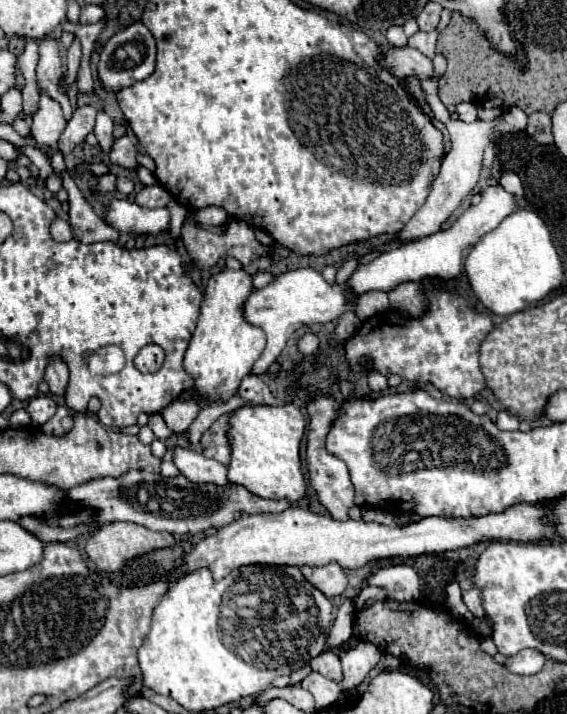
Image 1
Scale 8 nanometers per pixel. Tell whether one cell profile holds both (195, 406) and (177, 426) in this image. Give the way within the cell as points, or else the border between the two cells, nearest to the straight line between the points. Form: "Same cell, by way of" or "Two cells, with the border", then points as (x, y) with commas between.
Same cell, by way of (187, 418)

